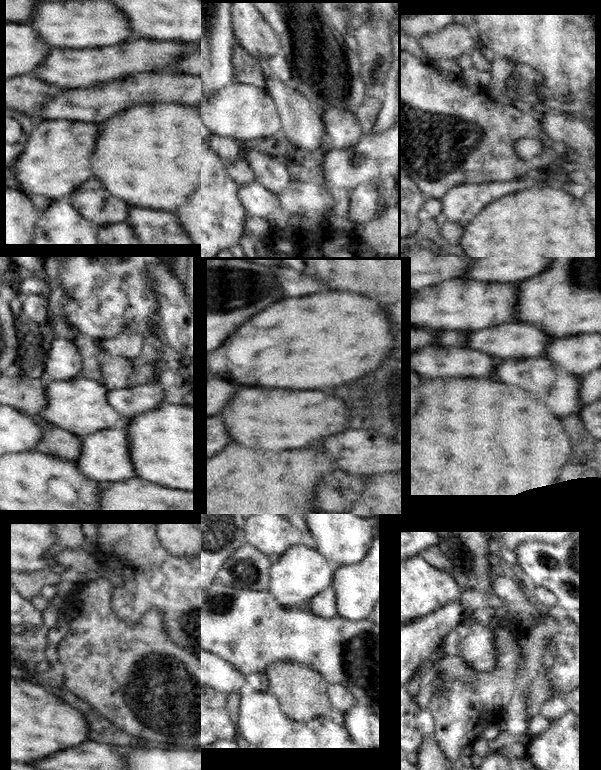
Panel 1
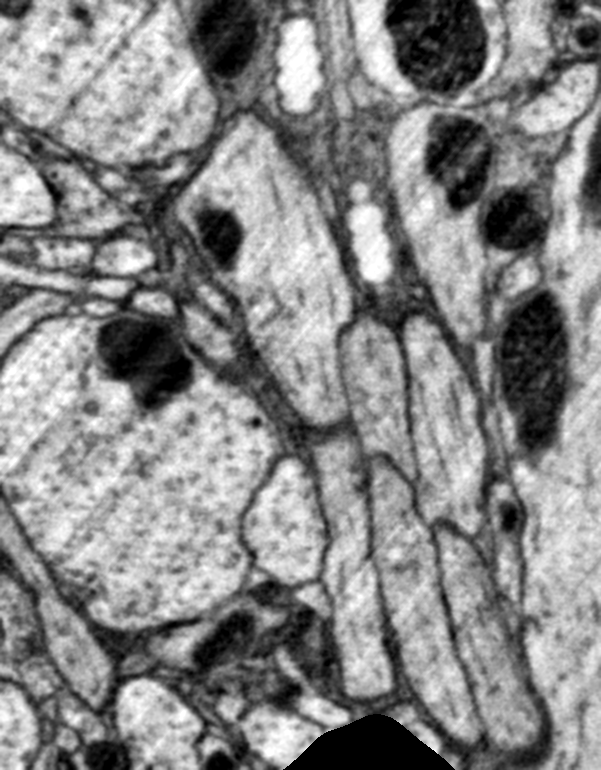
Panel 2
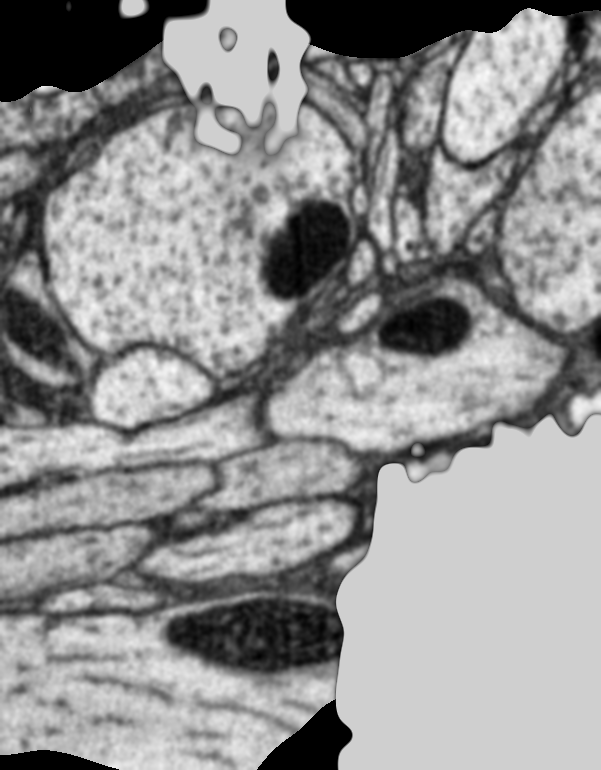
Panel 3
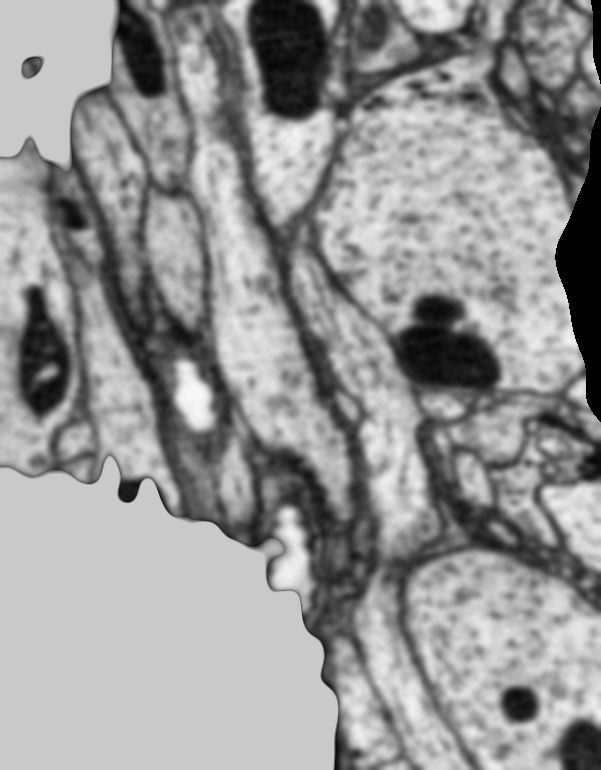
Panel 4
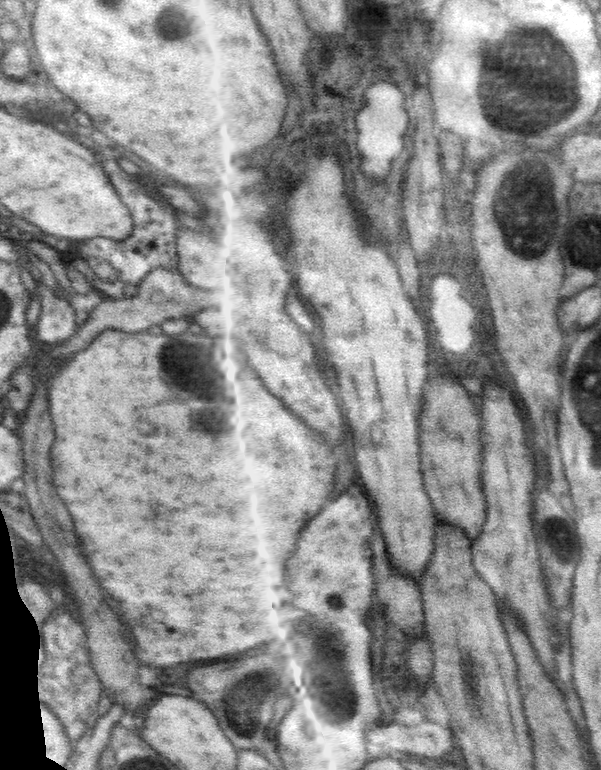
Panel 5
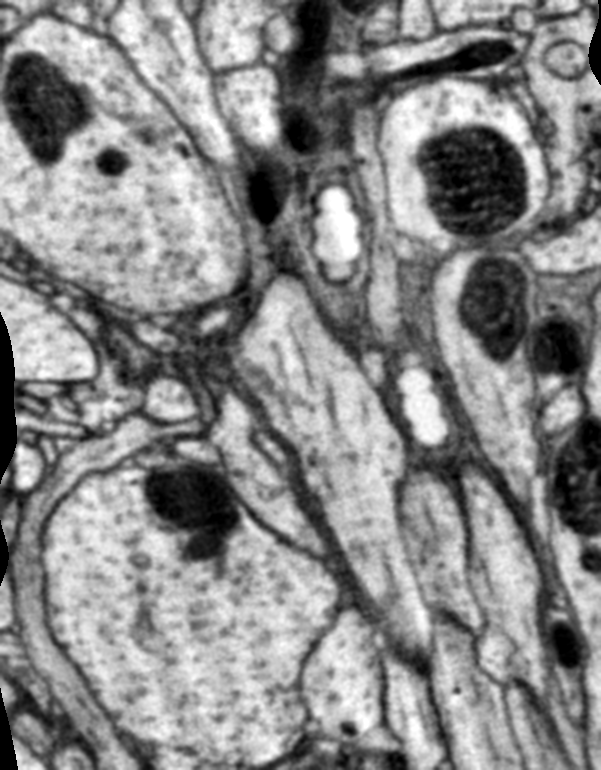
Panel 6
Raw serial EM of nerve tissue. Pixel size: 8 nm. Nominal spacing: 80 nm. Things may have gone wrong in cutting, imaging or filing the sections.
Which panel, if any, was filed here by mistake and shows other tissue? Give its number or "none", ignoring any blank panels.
1

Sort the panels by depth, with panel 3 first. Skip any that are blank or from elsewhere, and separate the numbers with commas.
3, 2, 6, 5, 4

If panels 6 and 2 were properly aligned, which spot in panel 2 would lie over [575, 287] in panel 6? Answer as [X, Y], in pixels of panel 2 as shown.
[534, 157]

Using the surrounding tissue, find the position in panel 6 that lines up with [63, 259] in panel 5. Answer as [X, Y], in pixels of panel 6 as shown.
[32, 406]

